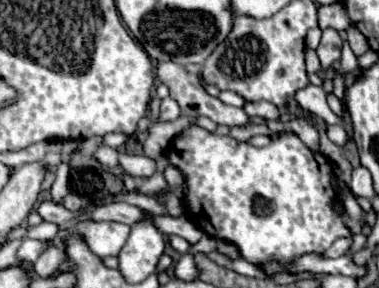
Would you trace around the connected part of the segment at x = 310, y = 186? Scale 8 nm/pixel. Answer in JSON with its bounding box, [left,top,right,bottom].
[164,125,350,265]

